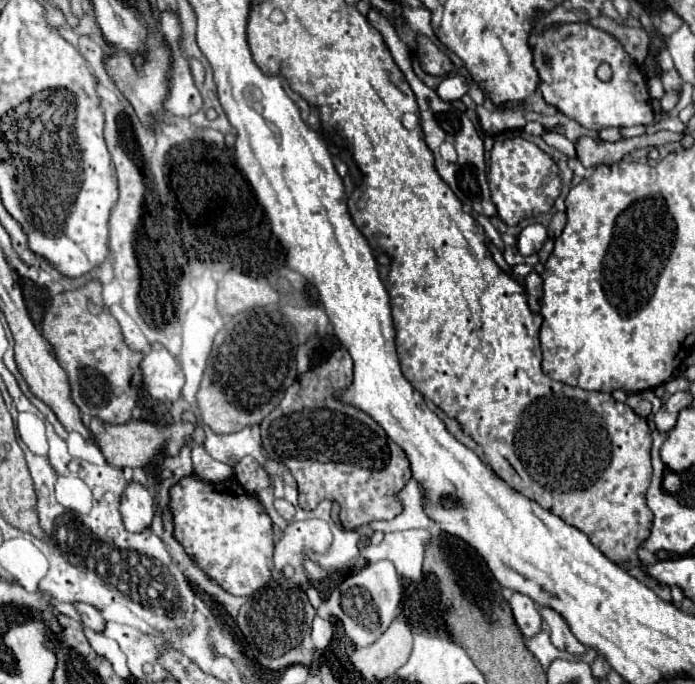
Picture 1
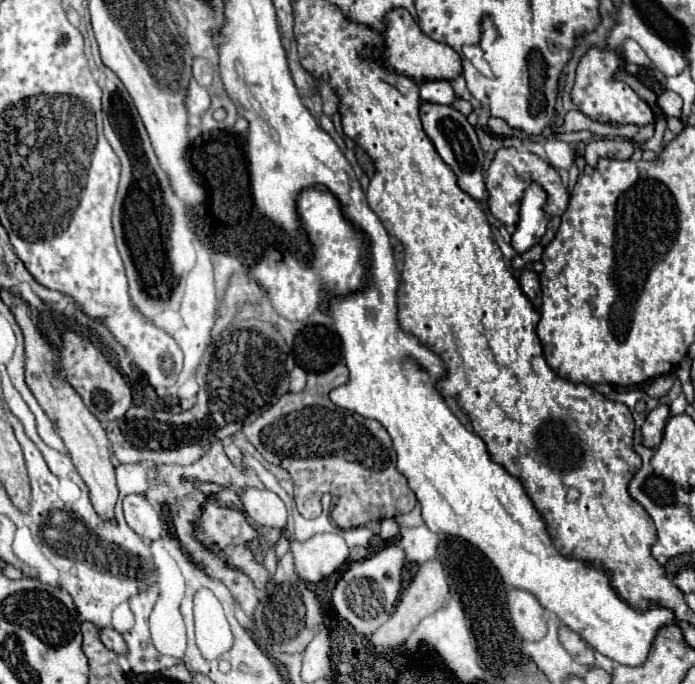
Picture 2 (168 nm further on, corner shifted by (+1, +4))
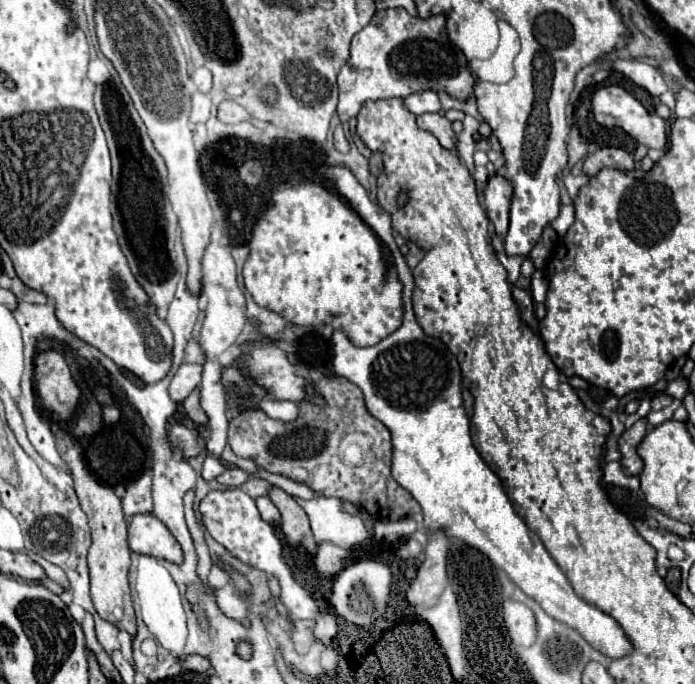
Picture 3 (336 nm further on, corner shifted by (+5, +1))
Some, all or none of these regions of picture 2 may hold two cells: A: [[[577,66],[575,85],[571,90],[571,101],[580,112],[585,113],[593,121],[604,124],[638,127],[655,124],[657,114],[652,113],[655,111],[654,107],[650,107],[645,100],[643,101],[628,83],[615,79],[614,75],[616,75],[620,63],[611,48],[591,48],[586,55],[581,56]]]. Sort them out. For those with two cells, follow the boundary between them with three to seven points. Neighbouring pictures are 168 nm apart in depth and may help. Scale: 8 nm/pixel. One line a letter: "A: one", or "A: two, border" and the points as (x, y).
A: one

